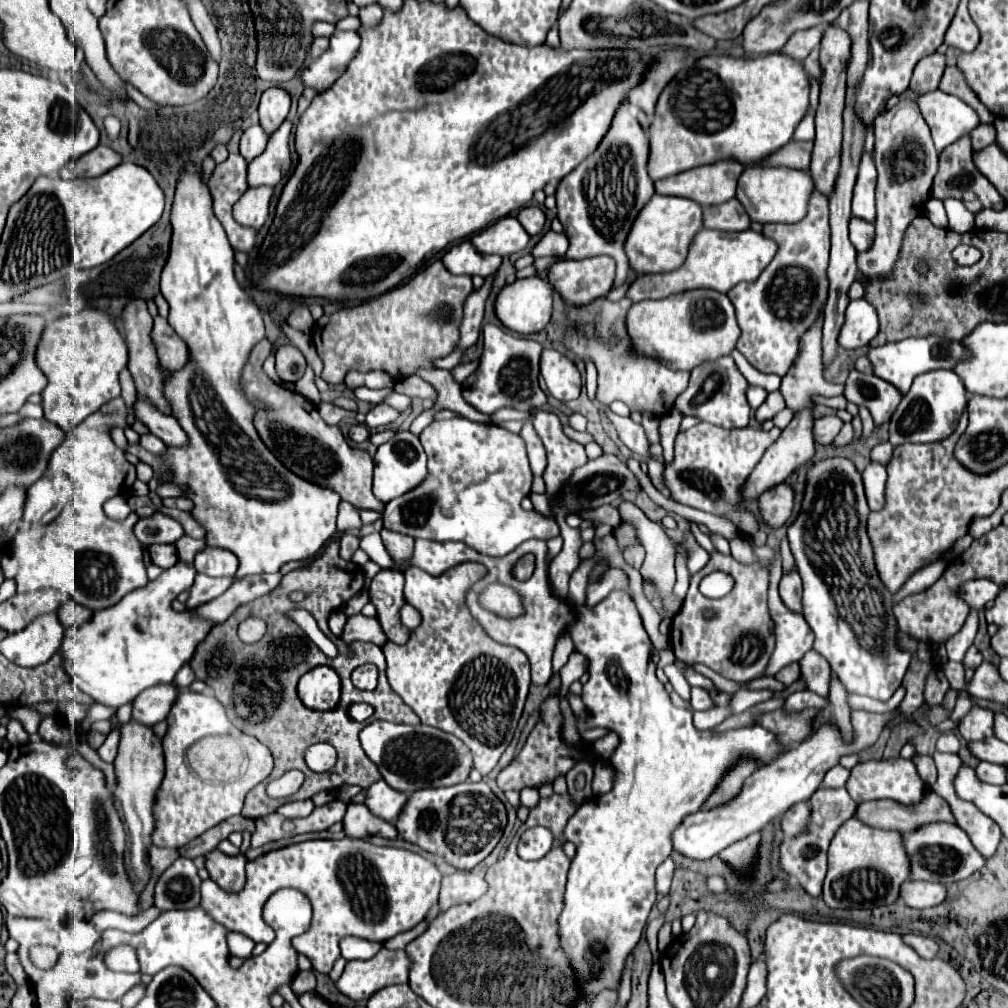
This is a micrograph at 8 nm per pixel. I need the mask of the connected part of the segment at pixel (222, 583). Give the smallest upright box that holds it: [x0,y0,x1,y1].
[185,573,235,609]

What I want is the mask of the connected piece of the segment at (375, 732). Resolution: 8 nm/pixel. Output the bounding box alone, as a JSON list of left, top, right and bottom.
[359,721,473,795]

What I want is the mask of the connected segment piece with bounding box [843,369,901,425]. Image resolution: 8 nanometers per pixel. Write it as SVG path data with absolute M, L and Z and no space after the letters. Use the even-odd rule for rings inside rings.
M857 369L849 371L843 397L849 403L867 407L875 425L889 423L893 411L897 409L897 405L901 401L901 393L891 383L887 383L875 375L861 373Z

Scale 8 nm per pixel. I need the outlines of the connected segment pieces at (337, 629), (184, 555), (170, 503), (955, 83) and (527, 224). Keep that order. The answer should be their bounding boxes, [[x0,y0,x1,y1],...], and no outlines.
[[329,611,347,637],[175,537,207,563],[163,497,193,511],[939,67,993,123],[517,205,545,235]]

